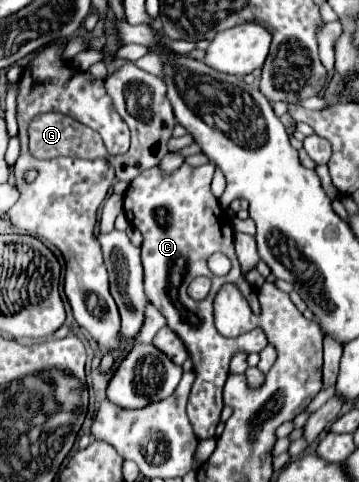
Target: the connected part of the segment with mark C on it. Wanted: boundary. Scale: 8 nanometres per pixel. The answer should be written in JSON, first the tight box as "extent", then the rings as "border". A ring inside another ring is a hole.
{"extent":[124,164,268,440],"border":[[[188,164],[180,166],[176,172],[172,174],[164,174],[158,166],[142,172],[138,178],[134,178],[130,182],[130,188],[128,192],[124,194],[124,212],[126,212],[126,218],[130,220],[132,226],[136,226],[142,236],[144,236],[144,242],[142,242],[142,264],[144,264],[144,290],[146,290],[146,296],[148,300],[166,316],[168,320],[168,326],[184,340],[186,348],[188,348],[188,354],[194,362],[194,370],[196,370],[196,380],[194,380],[194,386],[190,390],[190,398],[188,398],[188,420],[194,428],[194,434],[198,440],[206,440],[206,438],[212,438],[214,432],[216,432],[216,426],[220,422],[220,412],[224,408],[224,402],[222,402],[222,388],[224,388],[224,382],[228,378],[228,362],[232,358],[232,354],[236,350],[244,350],[244,352],[260,352],[268,342],[266,342],[266,334],[262,330],[250,330],[248,334],[240,334],[236,338],[226,338],[222,334],[218,334],[216,326],[214,326],[214,296],[218,294],[218,290],[224,286],[224,284],[246,284],[246,300],[252,308],[254,314],[260,314],[260,304],[258,304],[258,298],[254,292],[254,288],[246,282],[246,278],[240,274],[240,264],[238,264],[238,258],[236,258],[234,247],[234,230],[232,225],[224,219],[224,210],[220,208],[218,204],[218,198],[210,192],[210,182],[212,182],[212,174],[214,174],[214,166],[212,164],[206,164],[206,166],[198,166],[198,168],[192,168]],[[214,252],[222,252],[226,254],[230,260],[232,260],[232,270],[226,274],[226,276],[214,276],[210,270],[208,270],[208,264],[206,260],[214,254]],[[196,276],[208,276],[212,278],[212,290],[208,294],[206,300],[202,302],[196,302],[188,296],[186,288],[188,284],[196,278]]]}

